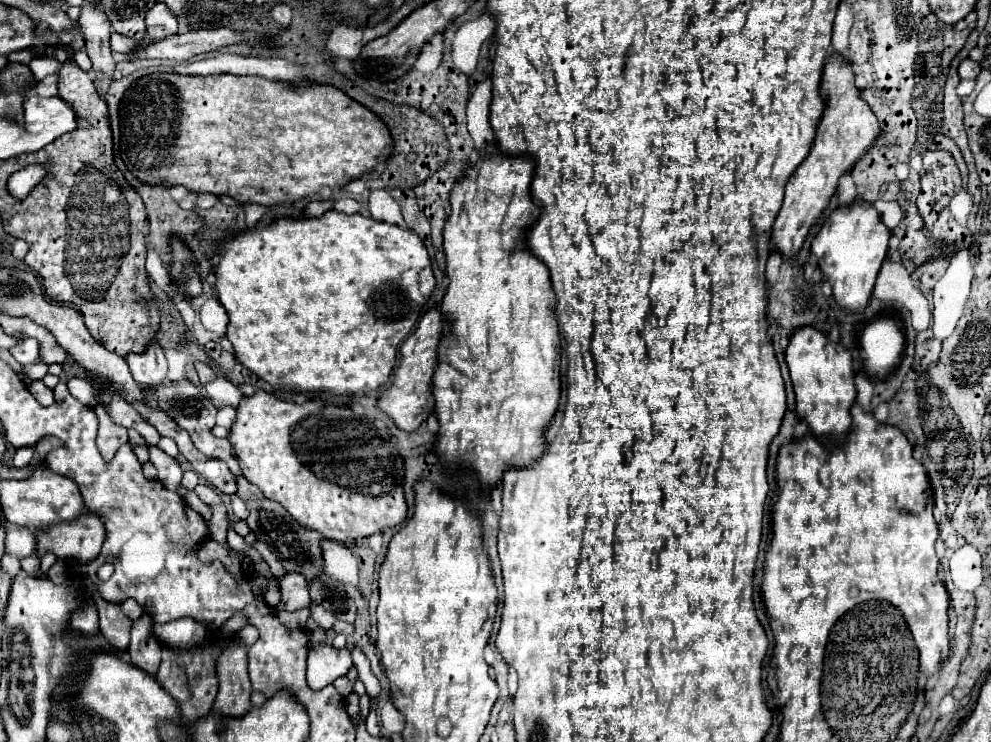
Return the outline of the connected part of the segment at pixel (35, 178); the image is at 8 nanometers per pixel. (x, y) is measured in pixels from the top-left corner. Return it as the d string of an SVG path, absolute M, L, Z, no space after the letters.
M30 165L30 167L10 175L10 179L8 179L10 195L14 199L22 201L34 189L34 185L38 185L44 179L44 175L46 175L46 169L42 165Z

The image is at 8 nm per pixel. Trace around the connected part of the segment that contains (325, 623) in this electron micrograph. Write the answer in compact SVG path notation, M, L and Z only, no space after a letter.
M312 605L312 607L310 607L310 615L312 615L314 623L316 623L318 627L322 627L324 631L330 629L330 627L336 623L336 617L334 617L332 613L328 613L322 605Z

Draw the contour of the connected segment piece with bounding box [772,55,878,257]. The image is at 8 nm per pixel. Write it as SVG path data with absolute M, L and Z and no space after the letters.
M830 55L824 65L822 75L822 97L826 101L826 109L822 121L816 131L816 139L804 163L790 175L784 193L784 205L778 211L778 217L772 227L772 243L782 253L782 257L796 257L810 227L820 217L820 213L828 207L830 197L838 187L838 179L852 167L858 159L868 153L878 137L878 121L862 101L860 91L854 85L854 73L850 63L840 55Z

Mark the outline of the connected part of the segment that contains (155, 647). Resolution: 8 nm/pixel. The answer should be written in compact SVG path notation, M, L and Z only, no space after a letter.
M144 615L142 619L134 621L132 625L132 641L128 647L130 663L138 669L142 669L148 675L158 673L158 661L160 661L160 645L152 635L152 617Z

